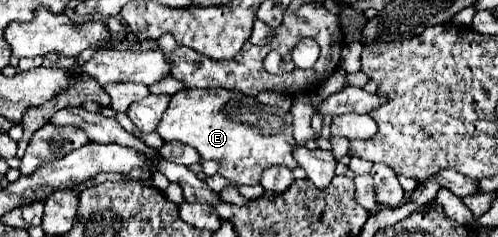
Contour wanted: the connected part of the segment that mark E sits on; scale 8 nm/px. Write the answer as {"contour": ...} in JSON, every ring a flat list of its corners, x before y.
{"contour":[[197,88,173,94,155,132,163,142,179,140,193,146,203,160,219,160,219,174,235,184,259,184,261,172,275,164,297,166,291,152,295,146,291,114,227,88]]}

